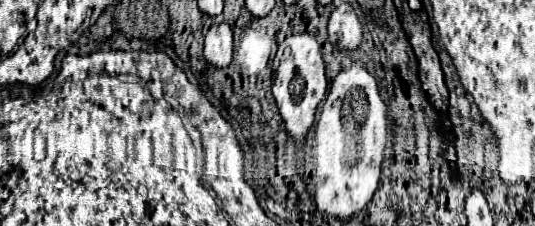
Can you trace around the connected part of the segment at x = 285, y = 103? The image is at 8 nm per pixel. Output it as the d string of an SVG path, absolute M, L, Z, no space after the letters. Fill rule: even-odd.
M298 33L286 37L278 45L278 53L274 57L274 81L272 81L272 93L276 99L276 105L280 109L280 115L286 123L286 131L294 137L294 141L300 145L304 143L304 137L308 129L314 125L314 115L318 103L326 95L326 75L324 75L324 61L320 53L320 45L316 39L308 33Z

